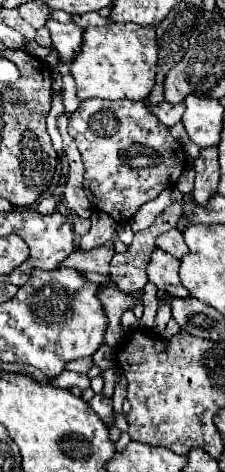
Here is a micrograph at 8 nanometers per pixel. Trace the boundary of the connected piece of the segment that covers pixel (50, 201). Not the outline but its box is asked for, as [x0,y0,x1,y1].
[37,196,61,215]

